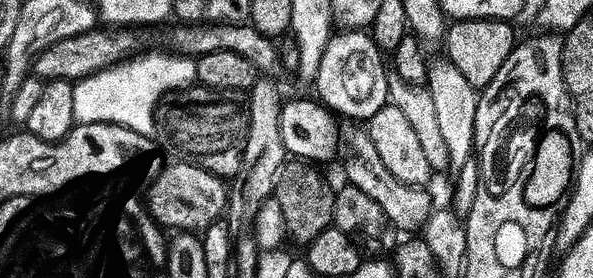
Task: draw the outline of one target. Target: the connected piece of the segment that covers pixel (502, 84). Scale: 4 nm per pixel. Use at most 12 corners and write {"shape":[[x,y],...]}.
{"shape":[[563,37],[521,41],[481,89],[475,130],[540,96],[571,120]]}

